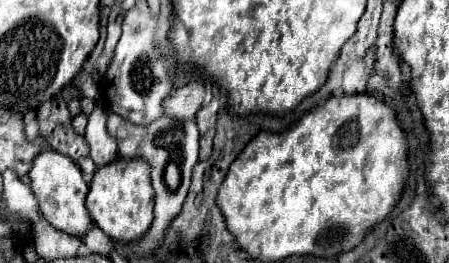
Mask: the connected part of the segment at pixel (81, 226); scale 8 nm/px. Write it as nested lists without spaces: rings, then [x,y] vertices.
[[[43,150],[33,162],[29,170],[29,178],[31,178],[31,190],[39,202],[39,210],[45,216],[45,220],[67,234],[85,236],[91,224],[91,218],[85,208],[85,196],[89,192],[89,186],[83,180],[83,172],[79,164],[55,150]]]

